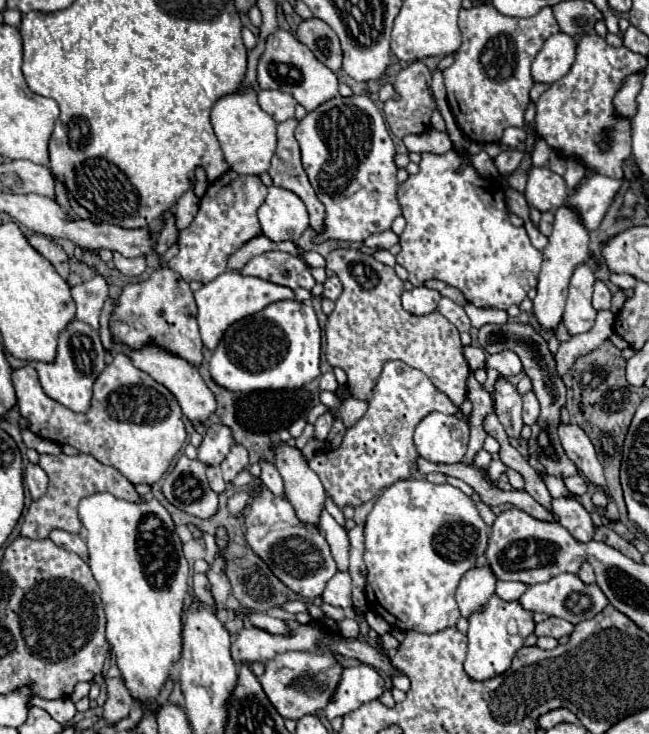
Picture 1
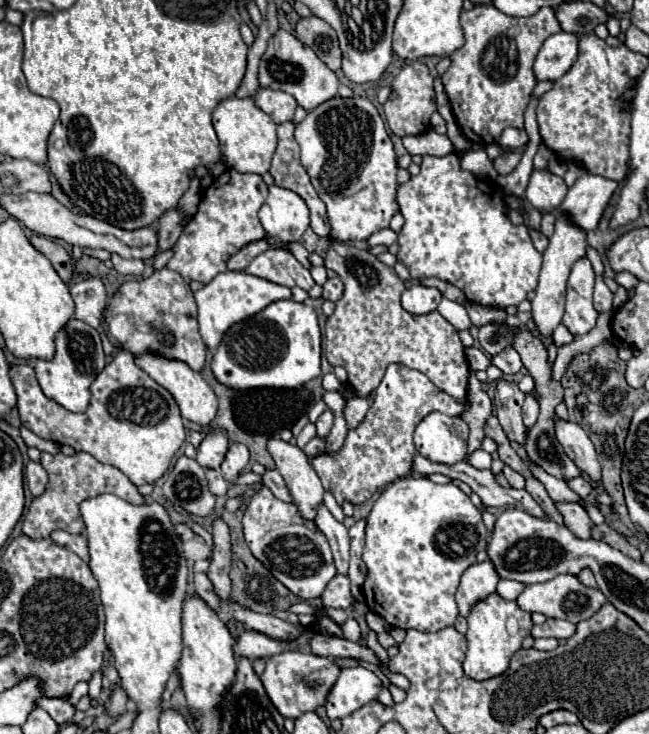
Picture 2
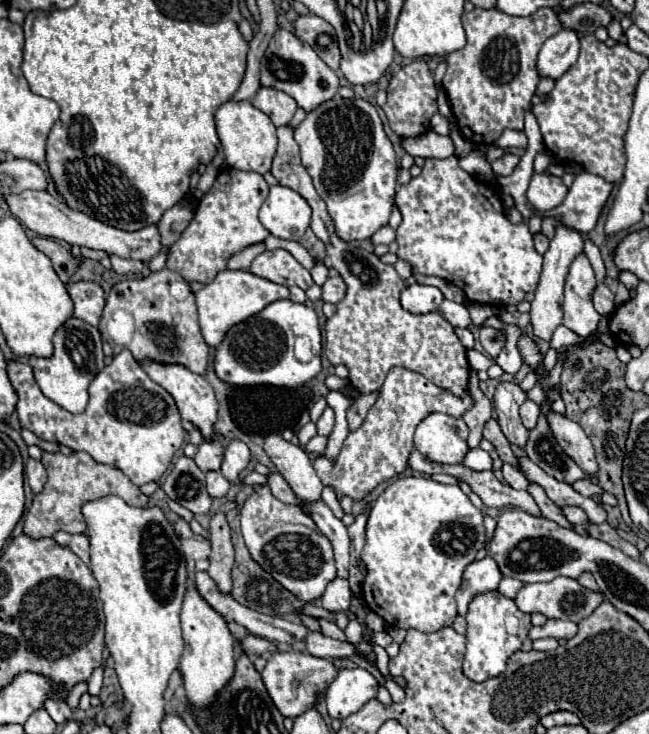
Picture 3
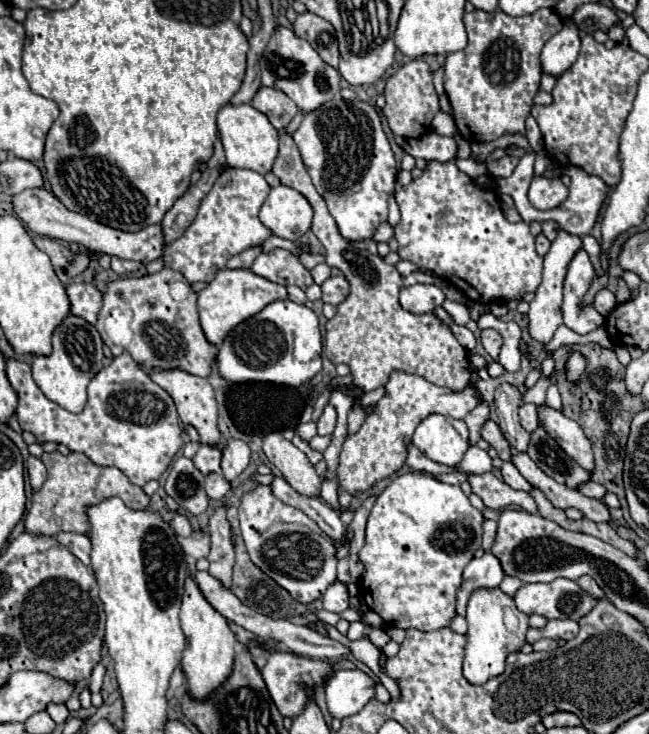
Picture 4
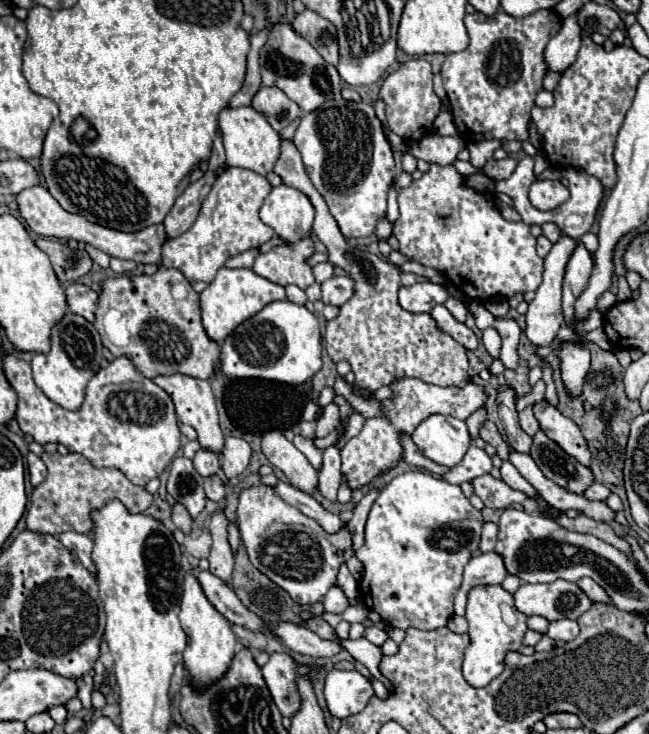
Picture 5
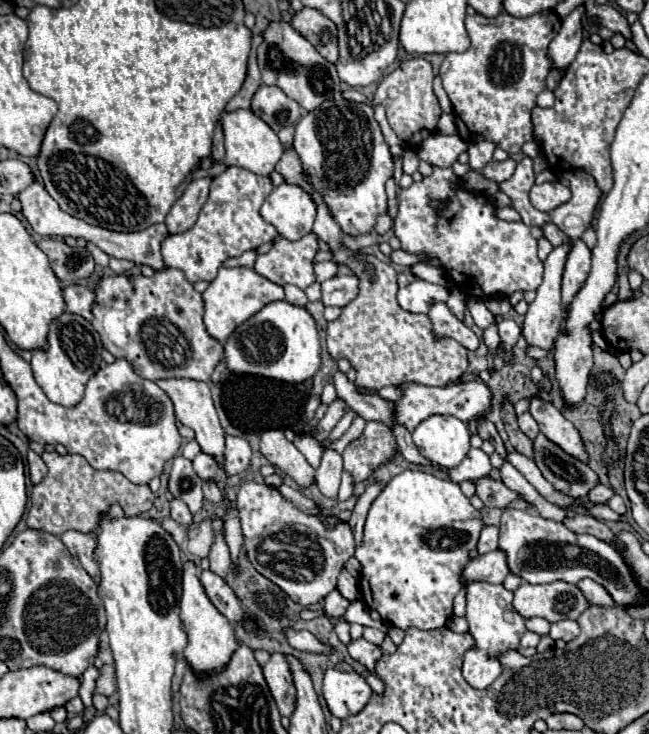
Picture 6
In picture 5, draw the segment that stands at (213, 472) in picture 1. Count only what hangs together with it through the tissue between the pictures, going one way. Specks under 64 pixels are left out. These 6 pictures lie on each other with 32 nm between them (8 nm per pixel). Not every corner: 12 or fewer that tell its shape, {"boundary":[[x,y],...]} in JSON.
{"boundary":[[220,476],[204,480],[206,498],[222,502],[226,496],[226,484]]}

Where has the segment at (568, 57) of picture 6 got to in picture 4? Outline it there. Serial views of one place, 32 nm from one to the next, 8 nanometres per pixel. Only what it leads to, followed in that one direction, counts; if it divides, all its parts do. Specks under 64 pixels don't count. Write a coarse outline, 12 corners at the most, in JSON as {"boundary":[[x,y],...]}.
{"boundary":[[572,20],[542,50],[542,70],[560,76],[578,58]]}

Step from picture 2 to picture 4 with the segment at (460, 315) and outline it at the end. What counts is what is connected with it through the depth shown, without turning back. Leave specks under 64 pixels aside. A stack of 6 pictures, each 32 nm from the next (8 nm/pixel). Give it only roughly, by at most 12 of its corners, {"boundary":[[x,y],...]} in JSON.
{"boundary":[[446,300],[442,306],[456,324],[466,324],[470,312],[464,304]]}

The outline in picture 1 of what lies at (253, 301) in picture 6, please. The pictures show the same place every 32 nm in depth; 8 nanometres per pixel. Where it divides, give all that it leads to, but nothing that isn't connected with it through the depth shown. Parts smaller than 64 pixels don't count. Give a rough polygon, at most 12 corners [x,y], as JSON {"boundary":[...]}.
{"boundary":[[224,272],[194,292],[208,350],[226,328],[278,300],[286,286]]}

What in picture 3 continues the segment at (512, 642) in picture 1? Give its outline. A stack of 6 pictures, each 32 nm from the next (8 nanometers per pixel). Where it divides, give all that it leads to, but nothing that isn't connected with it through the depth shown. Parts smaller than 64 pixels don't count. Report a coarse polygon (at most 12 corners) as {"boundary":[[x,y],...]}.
{"boundary":[[498,590],[468,606],[464,676],[486,682],[522,648],[530,614]]}

